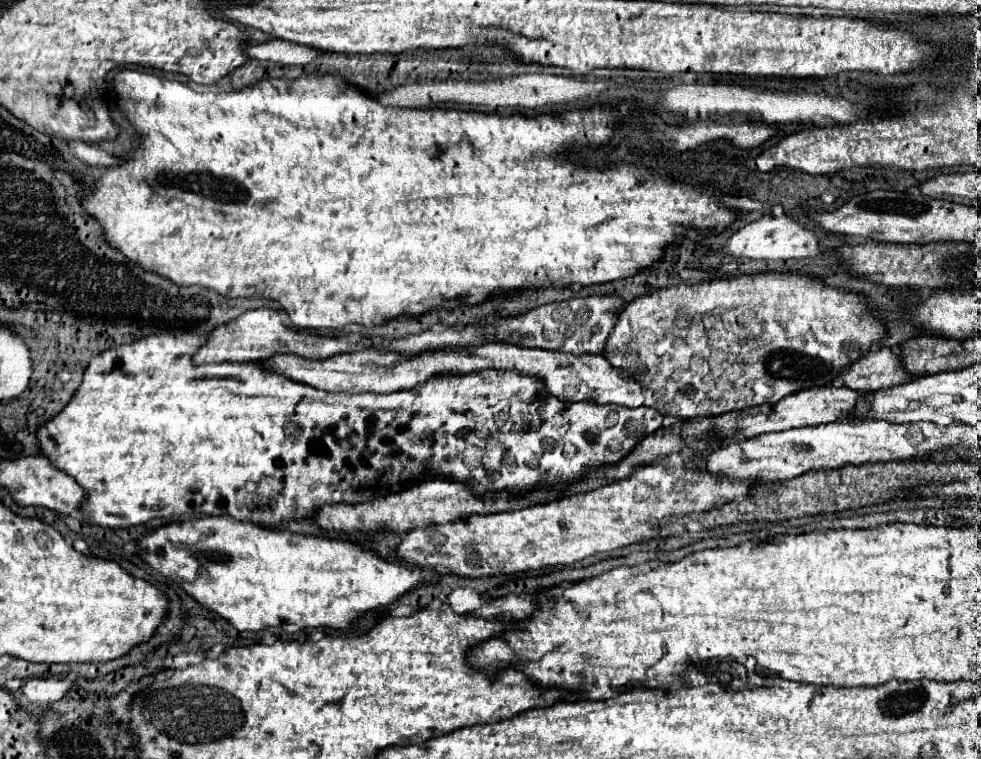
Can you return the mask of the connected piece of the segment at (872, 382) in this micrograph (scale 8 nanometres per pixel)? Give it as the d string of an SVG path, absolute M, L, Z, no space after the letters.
M882 347L880 351L870 351L866 357L852 363L840 379L842 385L856 391L880 391L906 383L906 379L912 377L914 375L902 371L902 359L898 359L890 347Z

